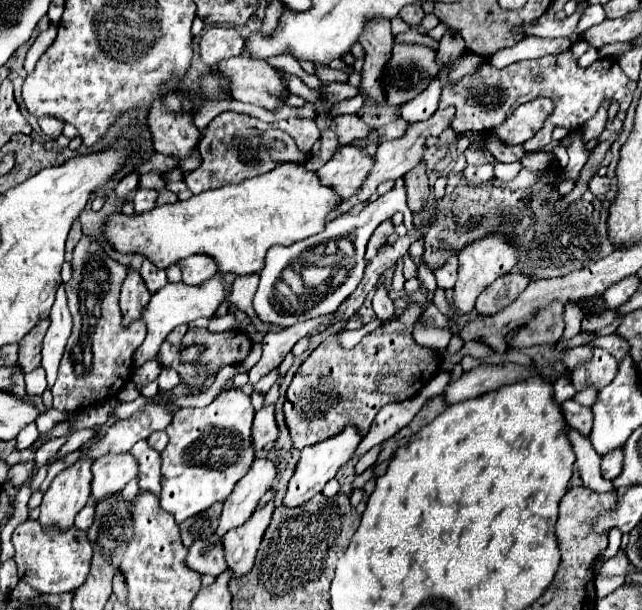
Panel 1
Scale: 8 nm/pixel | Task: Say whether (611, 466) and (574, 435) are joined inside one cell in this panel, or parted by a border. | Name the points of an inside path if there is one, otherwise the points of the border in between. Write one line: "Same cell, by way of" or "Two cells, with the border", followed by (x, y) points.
Two cells, with the border (601, 456), (602, 473), (604, 474), (605, 478), (613, 480)

